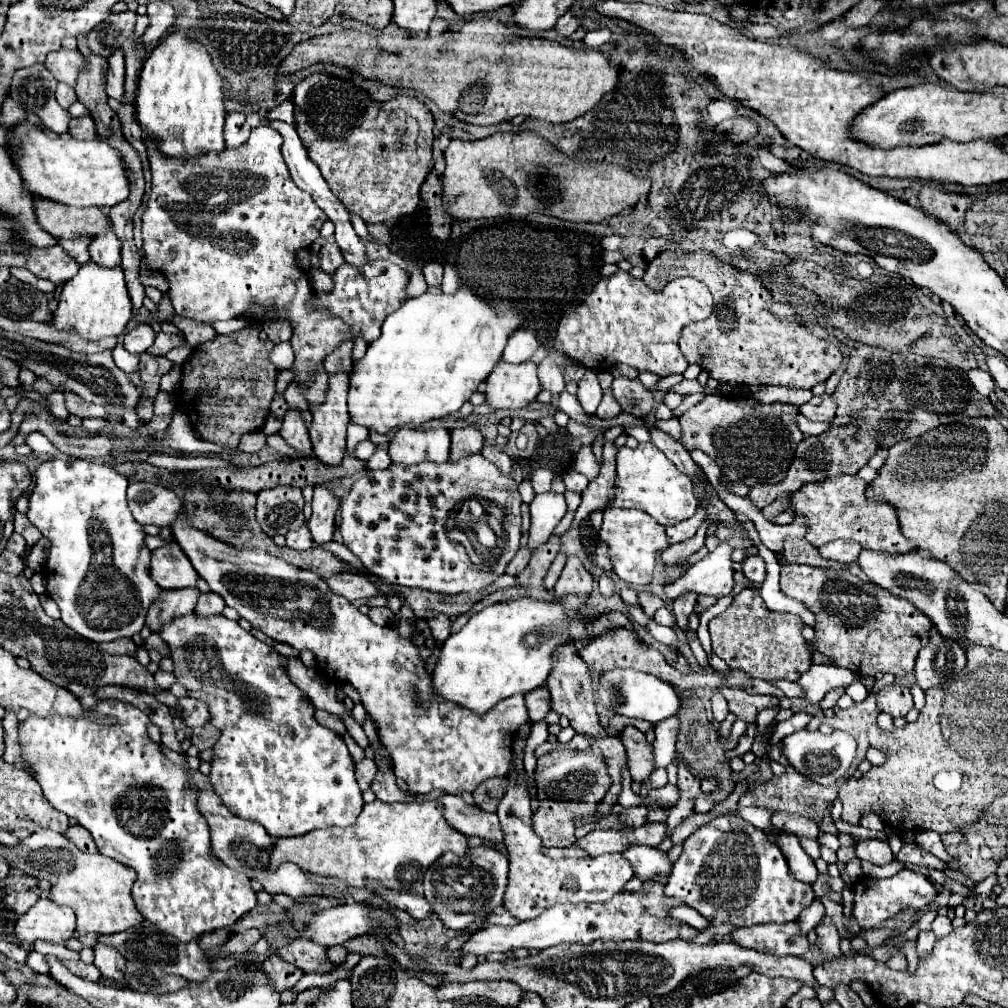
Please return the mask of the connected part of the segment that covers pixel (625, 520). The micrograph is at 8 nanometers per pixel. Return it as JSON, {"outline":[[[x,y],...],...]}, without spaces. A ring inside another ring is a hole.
{"outline":[[[615,508],[611,512],[605,512],[599,536],[603,542],[609,544],[609,556],[611,556],[615,574],[621,580],[633,582],[633,584],[649,584],[651,582],[657,554],[669,546],[669,542],[665,538],[665,528],[641,510]]]}

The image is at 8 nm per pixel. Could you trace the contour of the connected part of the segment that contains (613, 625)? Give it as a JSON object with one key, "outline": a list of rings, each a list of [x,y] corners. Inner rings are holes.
{"outline":[[[621,612],[603,614],[603,616],[599,616],[599,618],[593,622],[593,634],[595,634],[595,636],[601,636],[601,634],[605,634],[605,632],[613,632],[613,630],[619,630],[619,628],[631,630],[631,632],[639,638],[635,626],[633,626],[633,624],[627,620],[627,616],[621,614]]]}

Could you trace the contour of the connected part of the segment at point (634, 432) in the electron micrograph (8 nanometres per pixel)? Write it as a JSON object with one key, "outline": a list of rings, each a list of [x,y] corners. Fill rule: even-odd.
{"outline":[[[627,426],[624,427],[624,431],[627,435],[634,437],[639,443],[650,441],[649,431],[645,427]]]}

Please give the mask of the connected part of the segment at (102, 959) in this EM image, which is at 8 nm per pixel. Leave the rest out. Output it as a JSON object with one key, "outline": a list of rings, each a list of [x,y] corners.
{"outline":[[[95,944],[93,952],[95,952],[95,966],[101,970],[101,976],[127,984],[123,978],[125,960],[123,956],[119,956],[119,952],[115,952],[115,948],[111,948],[109,944]]]}

